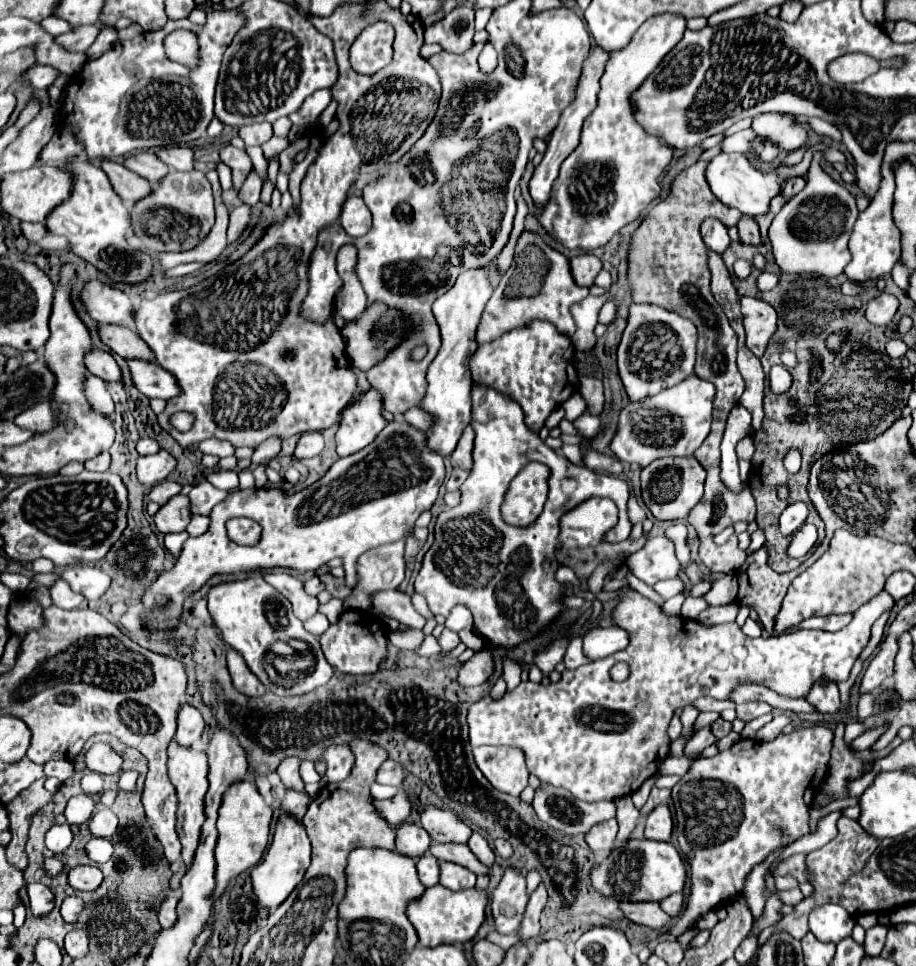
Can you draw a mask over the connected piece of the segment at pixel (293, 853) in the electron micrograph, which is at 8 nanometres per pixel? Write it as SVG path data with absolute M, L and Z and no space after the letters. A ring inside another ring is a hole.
M282 814L278 818L274 840L266 856L252 870L252 884L254 884L254 894L258 896L258 902L266 908L280 906L288 898L288 894L300 884L308 866L310 866L310 838L306 834L306 826L302 824L302 820L296 820L290 814Z

